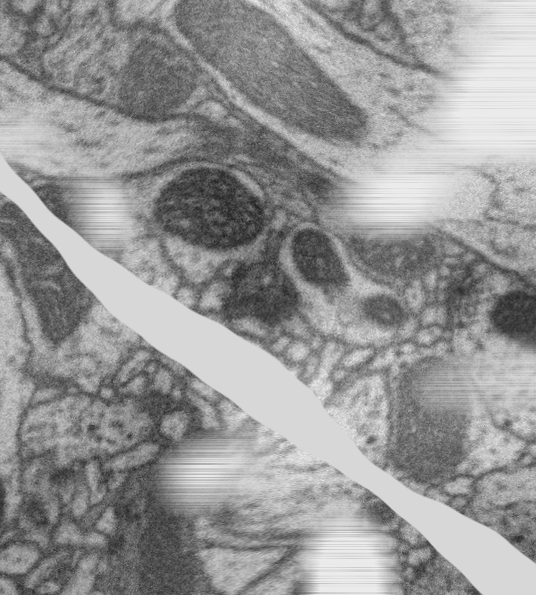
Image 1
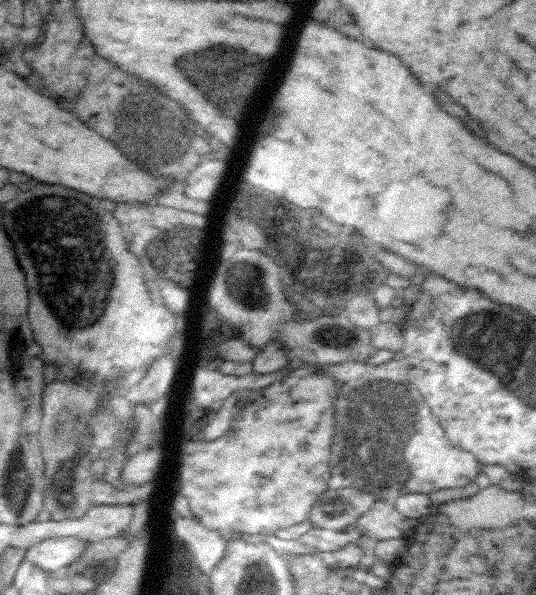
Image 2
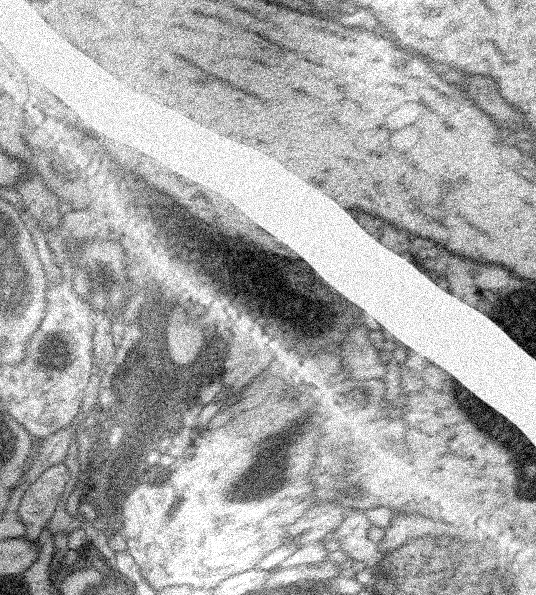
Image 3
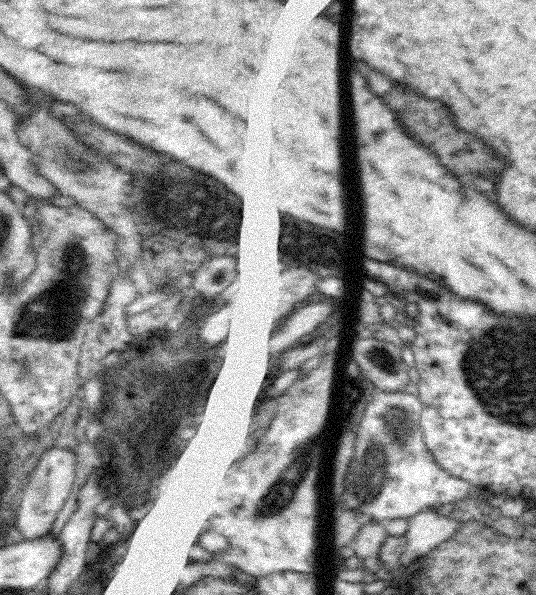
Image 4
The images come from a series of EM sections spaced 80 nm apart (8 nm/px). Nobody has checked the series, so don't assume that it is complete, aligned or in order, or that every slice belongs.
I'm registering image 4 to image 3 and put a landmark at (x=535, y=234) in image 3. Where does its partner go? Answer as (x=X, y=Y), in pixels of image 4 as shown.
(x=515, y=265)

